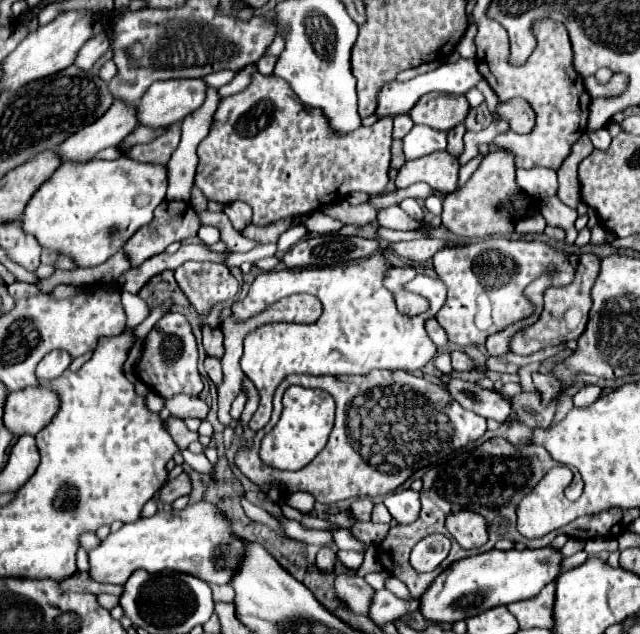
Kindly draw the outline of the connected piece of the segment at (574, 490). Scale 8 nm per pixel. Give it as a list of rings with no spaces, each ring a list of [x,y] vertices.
[[[571,466],[570,469],[574,476],[571,484],[565,489],[564,493],[568,499],[577,500],[583,492],[584,482],[576,468]]]

